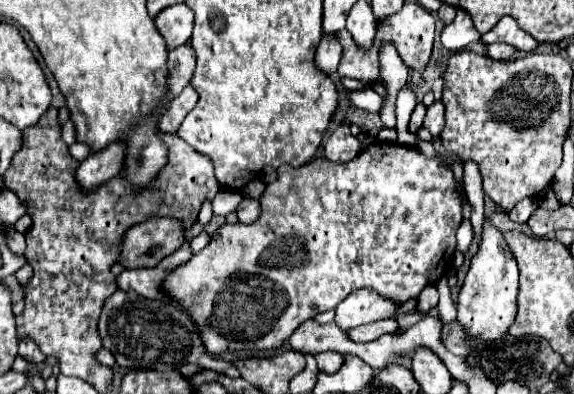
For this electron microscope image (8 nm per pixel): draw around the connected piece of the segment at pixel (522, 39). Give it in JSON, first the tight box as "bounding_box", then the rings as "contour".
{"bounding_box":[482,17,538,51],"contour":[[[502,17],[492,31],[482,35],[482,41],[488,45],[490,43],[508,43],[508,45],[516,47],[518,51],[534,51],[538,47],[538,43],[532,39],[532,35],[522,31],[512,17]]]}

